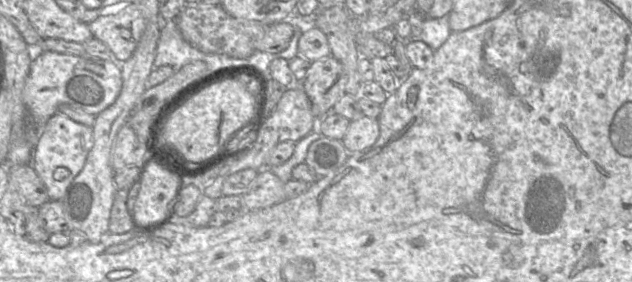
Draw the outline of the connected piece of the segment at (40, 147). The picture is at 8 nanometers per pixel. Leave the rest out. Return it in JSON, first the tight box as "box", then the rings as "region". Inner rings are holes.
{"box":[31,112,92,201],"region":[[[56,112],[47,121],[37,145],[33,149],[31,165],[44,183],[51,201],[62,200],[74,178],[83,169],[92,146],[92,127],[75,122],[60,112]]]}

